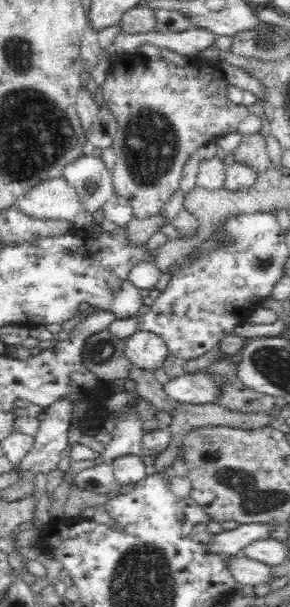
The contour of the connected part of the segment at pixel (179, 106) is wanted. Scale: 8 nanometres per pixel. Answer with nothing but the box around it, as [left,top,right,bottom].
[102,61,253,220]

